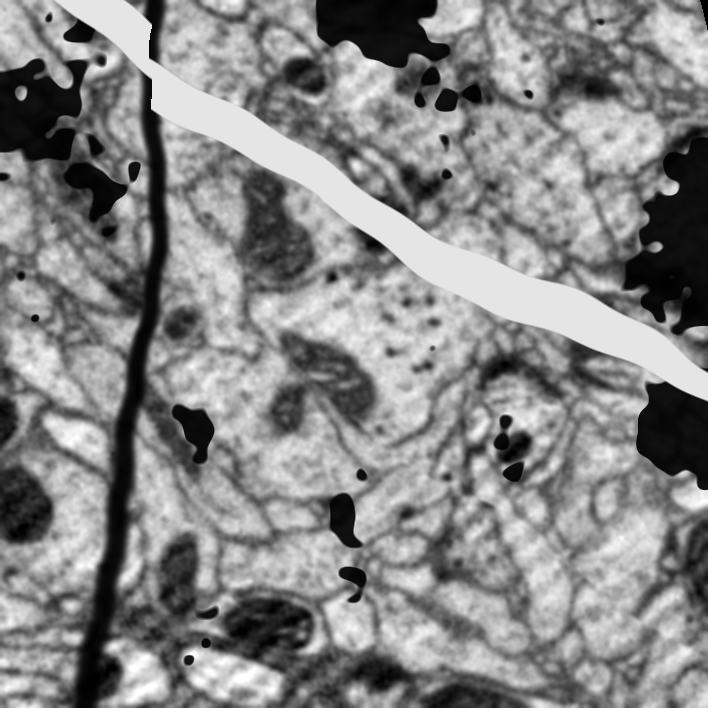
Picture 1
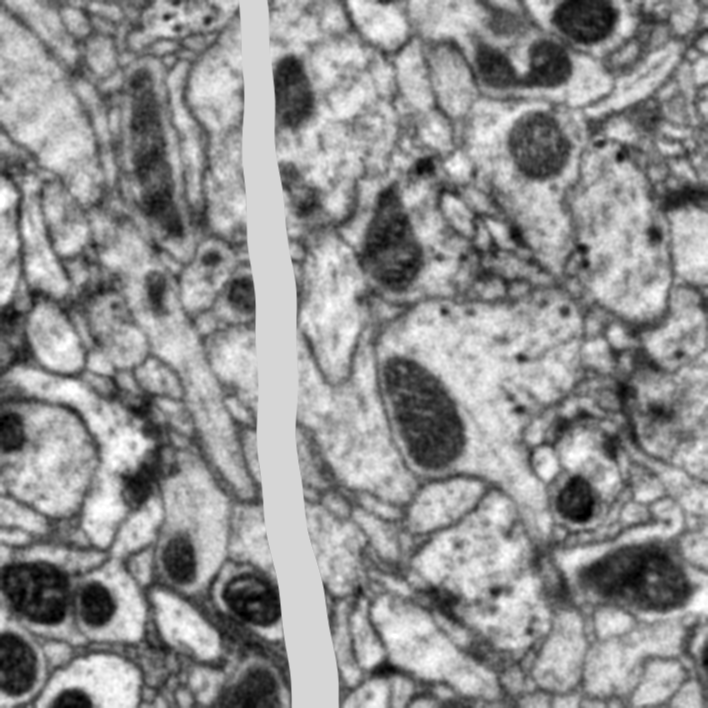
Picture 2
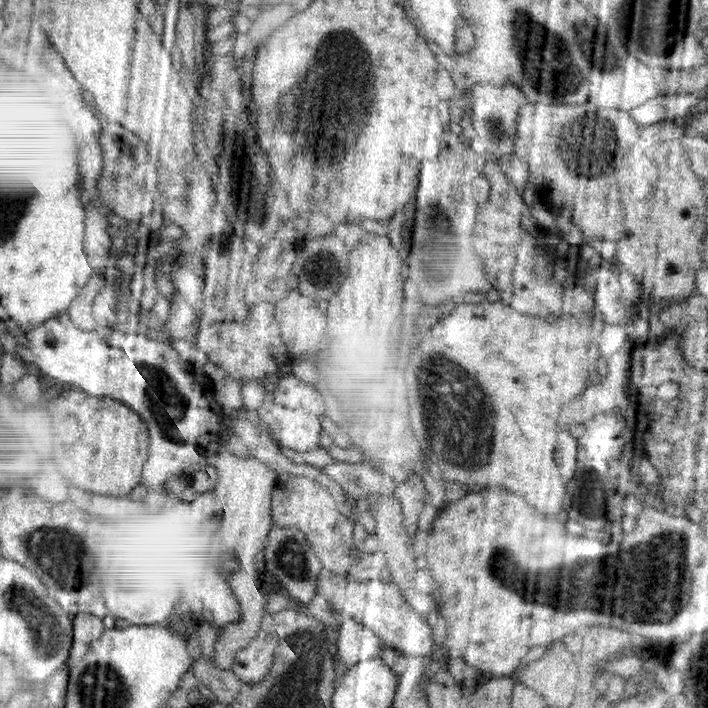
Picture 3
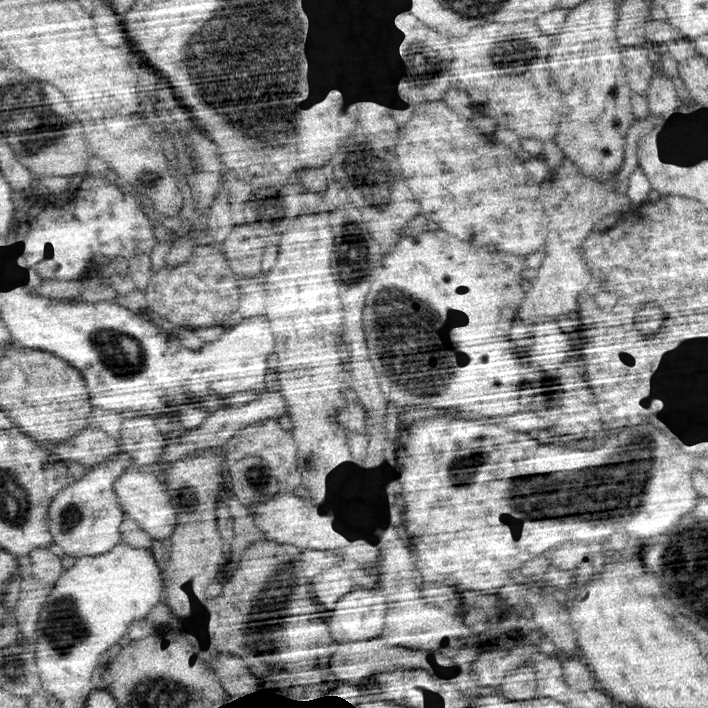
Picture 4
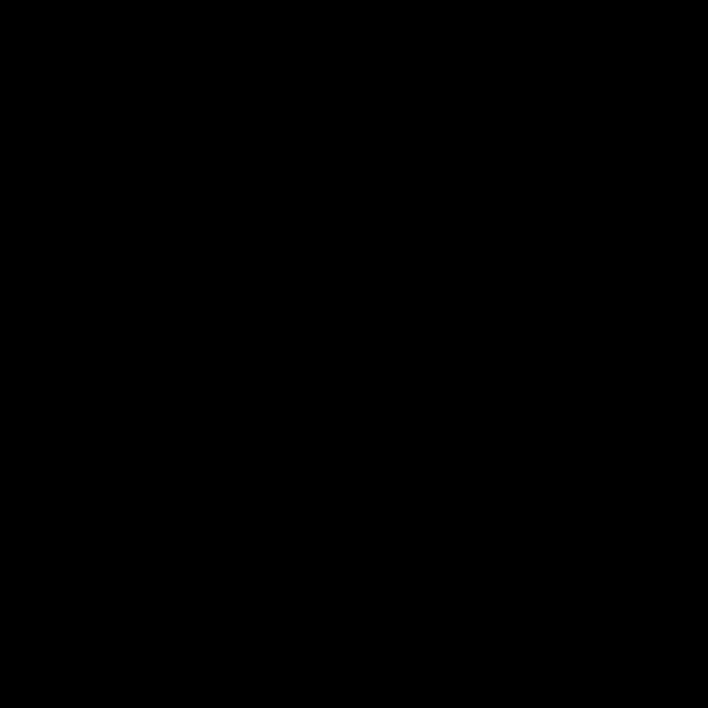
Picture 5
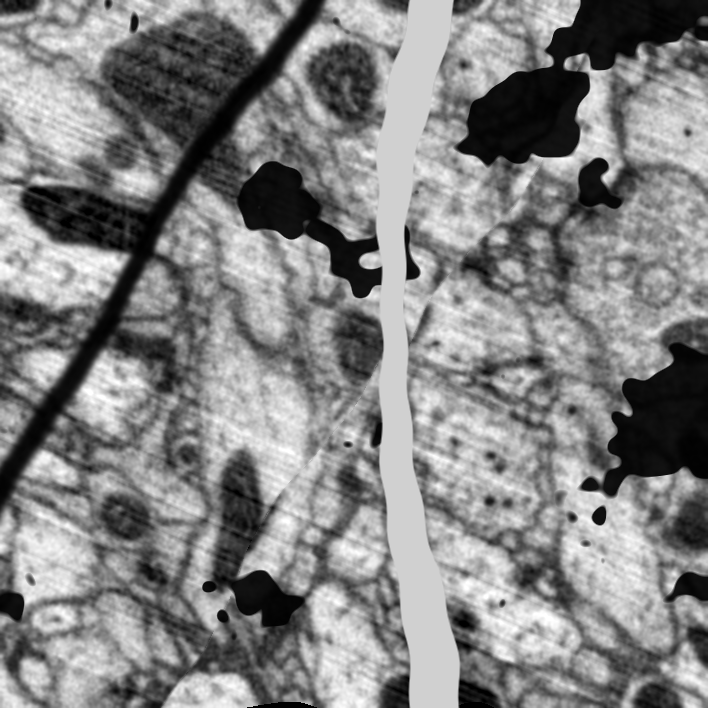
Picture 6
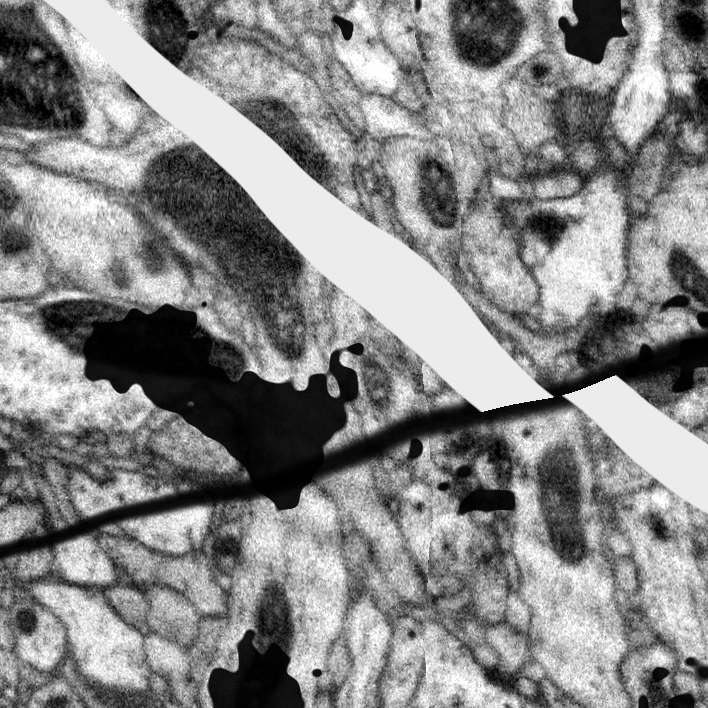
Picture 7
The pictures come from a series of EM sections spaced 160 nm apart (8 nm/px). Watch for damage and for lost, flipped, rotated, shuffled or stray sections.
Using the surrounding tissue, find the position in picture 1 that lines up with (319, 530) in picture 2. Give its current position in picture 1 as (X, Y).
(281, 551)

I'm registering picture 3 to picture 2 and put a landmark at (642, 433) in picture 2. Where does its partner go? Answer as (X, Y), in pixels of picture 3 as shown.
(662, 437)

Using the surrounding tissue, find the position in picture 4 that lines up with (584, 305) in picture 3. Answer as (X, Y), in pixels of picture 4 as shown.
(523, 212)

